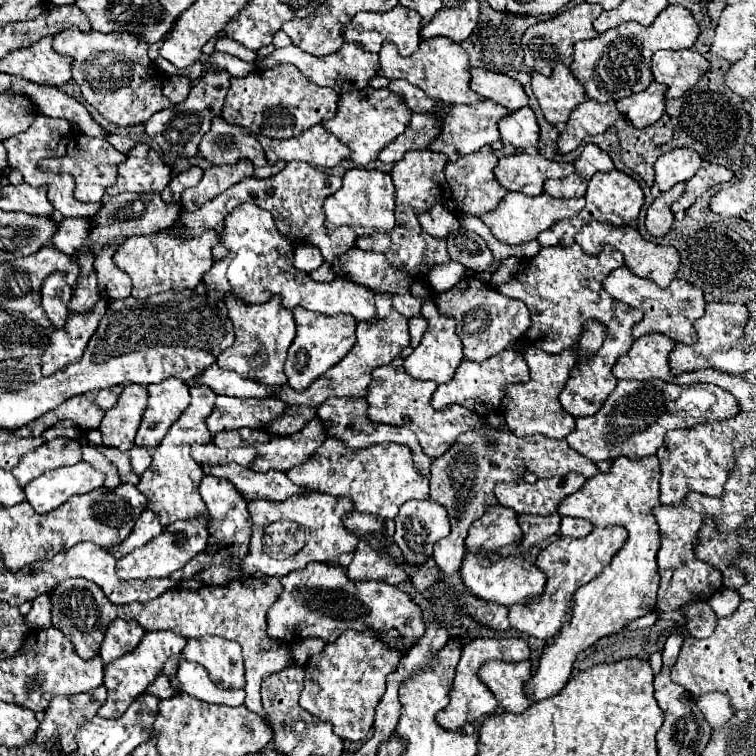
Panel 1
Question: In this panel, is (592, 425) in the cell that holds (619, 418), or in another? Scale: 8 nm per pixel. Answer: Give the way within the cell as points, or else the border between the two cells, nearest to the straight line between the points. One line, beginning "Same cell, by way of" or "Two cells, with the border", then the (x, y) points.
Same cell, by way of (603, 431)

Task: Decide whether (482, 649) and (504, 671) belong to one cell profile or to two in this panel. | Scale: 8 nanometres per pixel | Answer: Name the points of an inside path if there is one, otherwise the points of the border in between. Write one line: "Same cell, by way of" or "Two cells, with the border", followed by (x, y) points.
Two cells, with the border (496, 698), (490, 687), (480, 680), (480, 676), (478, 676), (480, 668), (487, 661), (492, 660), (522, 661), (529, 659)

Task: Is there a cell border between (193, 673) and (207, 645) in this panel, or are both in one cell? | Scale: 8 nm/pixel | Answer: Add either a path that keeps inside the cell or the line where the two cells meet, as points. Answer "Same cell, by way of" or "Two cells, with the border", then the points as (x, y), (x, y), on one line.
Two cells, with the border (182, 660), (187, 660), (188, 662), (197, 662), (198, 664), (201, 664), (208, 671), (209, 679), (218, 688), (228, 690), (244, 689)

